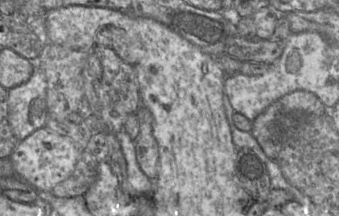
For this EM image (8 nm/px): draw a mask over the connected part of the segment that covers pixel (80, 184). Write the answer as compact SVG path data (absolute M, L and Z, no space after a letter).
M82 150L72 175L53 188L56 197L83 196L97 178L98 161L87 150Z

